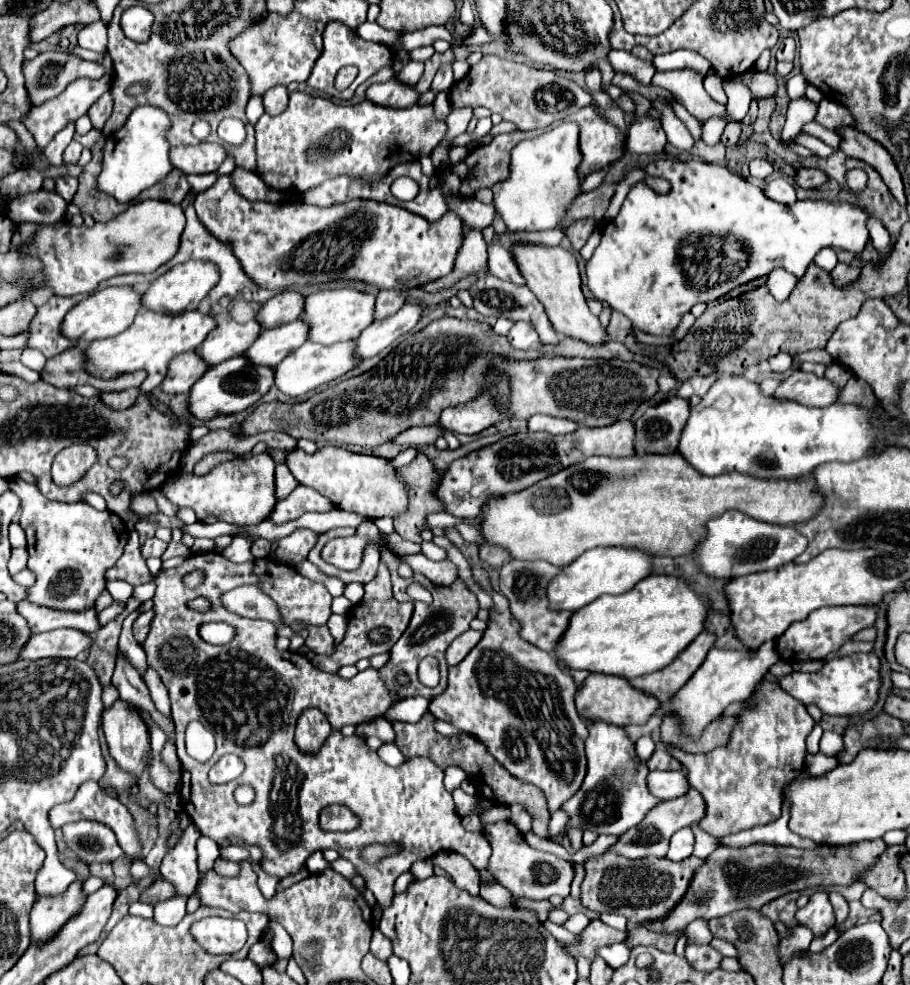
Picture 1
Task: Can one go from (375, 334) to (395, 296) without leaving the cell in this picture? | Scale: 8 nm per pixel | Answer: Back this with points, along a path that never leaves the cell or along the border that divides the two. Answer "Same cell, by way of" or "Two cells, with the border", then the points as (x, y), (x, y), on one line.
Two cells, with the border (373, 321), (381, 321), (382, 319), (387, 319), (388, 317), (395, 315), (405, 305), (405, 302), (407, 302)

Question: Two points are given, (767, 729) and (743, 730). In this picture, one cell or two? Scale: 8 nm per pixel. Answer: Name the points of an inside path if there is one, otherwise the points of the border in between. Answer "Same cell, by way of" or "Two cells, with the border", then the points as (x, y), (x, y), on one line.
Same cell, by way of (761, 720)

